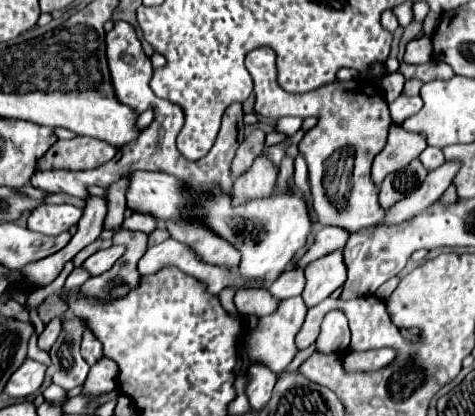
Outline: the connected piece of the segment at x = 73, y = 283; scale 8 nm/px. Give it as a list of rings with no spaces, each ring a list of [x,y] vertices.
[[[83,267],[75,268],[67,277],[64,287],[67,290],[75,290],[81,287],[89,277],[90,274]]]

